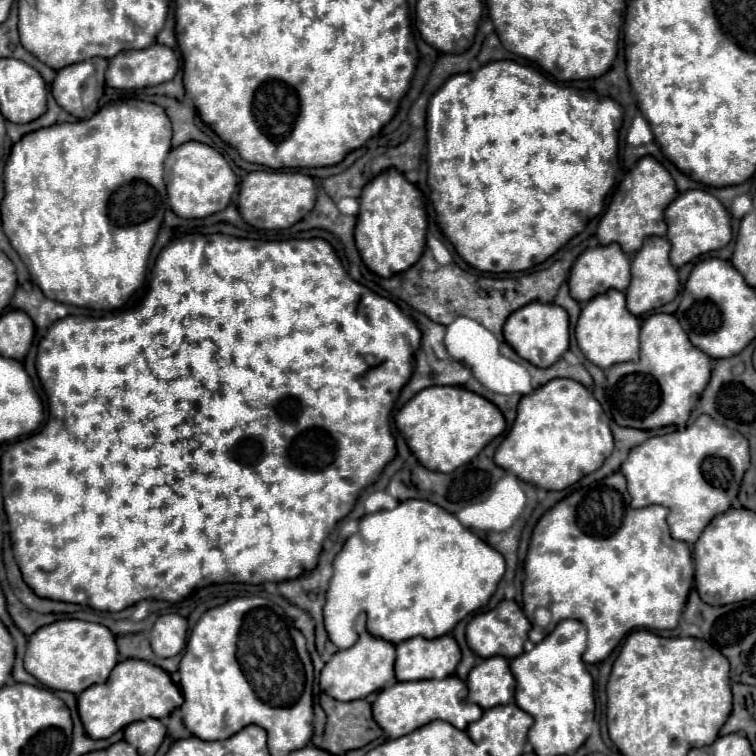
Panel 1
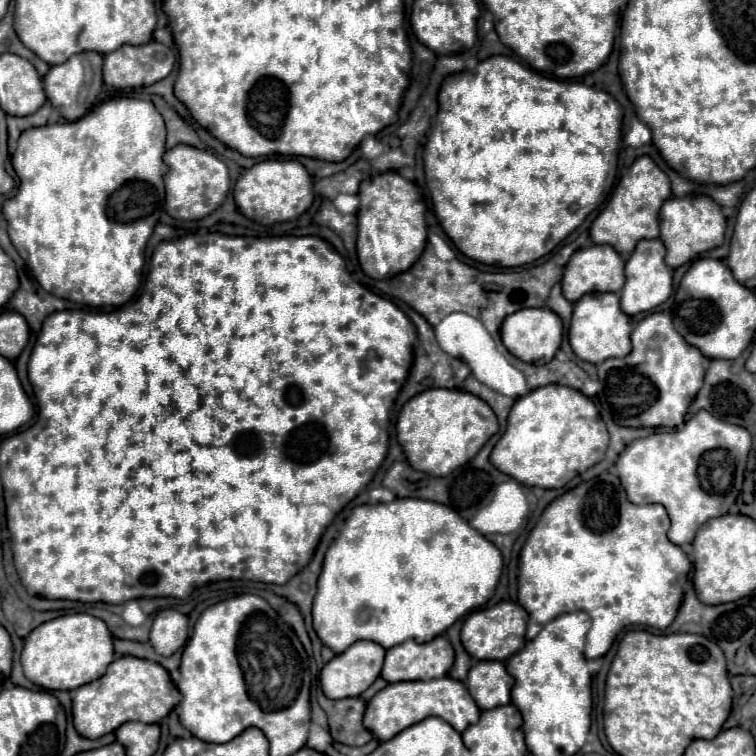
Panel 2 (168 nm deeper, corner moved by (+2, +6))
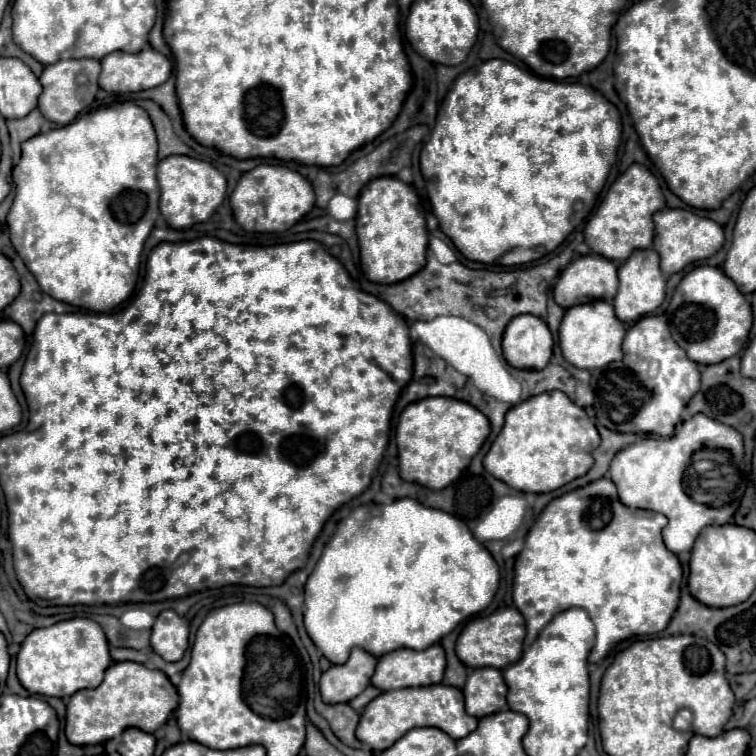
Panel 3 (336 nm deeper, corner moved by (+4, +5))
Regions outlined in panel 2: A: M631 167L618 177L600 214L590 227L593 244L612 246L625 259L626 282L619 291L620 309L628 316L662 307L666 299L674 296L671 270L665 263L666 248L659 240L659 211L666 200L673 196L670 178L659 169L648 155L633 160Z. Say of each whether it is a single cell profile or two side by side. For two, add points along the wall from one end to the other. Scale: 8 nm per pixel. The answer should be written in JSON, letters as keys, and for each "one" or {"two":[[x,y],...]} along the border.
{"A":{"two":[[658,238],[641,239],[625,257]]}}

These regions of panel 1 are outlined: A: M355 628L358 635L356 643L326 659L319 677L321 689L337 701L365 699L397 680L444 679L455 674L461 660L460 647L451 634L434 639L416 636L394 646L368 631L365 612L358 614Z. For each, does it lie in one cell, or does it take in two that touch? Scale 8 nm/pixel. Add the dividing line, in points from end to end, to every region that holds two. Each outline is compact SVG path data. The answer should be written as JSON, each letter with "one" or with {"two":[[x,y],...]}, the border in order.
{"A":{"two":[[395,646],[393,671],[396,680]]}}

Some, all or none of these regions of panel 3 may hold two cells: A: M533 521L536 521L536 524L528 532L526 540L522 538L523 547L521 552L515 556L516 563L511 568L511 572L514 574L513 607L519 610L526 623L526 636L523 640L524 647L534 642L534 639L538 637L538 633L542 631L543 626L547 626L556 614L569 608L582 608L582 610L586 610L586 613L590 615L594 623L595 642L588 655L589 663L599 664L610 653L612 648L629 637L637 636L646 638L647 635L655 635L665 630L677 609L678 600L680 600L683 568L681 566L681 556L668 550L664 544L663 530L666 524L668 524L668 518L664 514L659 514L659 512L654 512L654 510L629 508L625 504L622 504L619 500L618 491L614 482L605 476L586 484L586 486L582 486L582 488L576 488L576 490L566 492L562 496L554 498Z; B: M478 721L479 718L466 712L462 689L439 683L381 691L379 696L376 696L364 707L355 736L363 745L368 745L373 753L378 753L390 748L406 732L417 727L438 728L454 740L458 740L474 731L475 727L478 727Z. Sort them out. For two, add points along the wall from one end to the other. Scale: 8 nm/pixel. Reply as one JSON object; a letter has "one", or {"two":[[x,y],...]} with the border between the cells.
{"A":"one","B":"one"}

